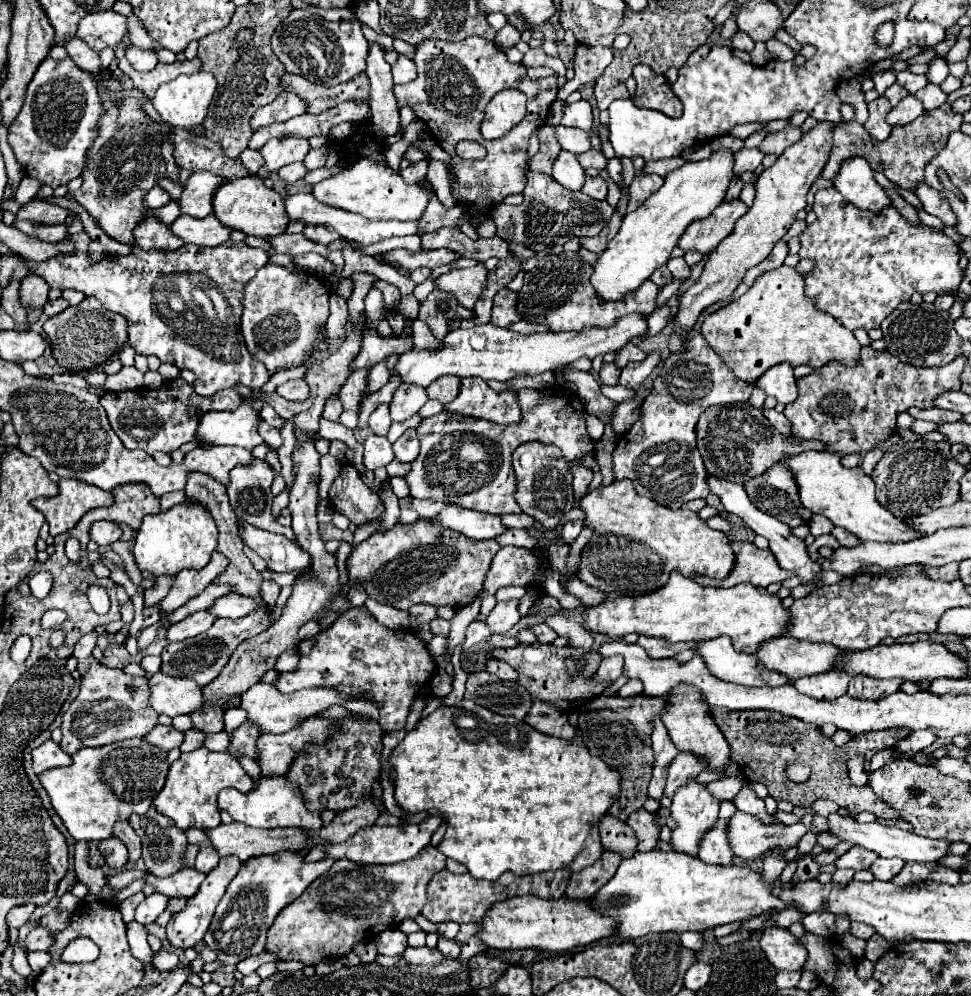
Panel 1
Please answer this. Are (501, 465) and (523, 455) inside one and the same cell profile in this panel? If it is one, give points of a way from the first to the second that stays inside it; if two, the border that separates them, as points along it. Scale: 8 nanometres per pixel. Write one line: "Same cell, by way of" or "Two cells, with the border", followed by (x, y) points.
Two cells, with the border (517, 502), (515, 499), (517, 476), (512, 466), (512, 454), (520, 444), (526, 442), (553, 444), (553, 446), (557, 446), (561, 450), (563, 458)

